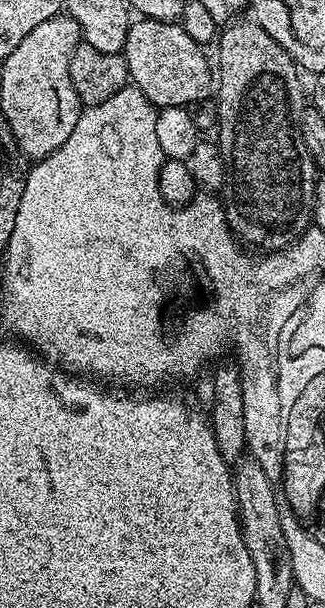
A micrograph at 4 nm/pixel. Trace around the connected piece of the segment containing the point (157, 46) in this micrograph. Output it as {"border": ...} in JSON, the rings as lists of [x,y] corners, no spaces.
{"border":[[[135,19],[130,22],[128,35],[122,50],[127,64],[127,75],[130,84],[140,89],[152,105],[163,108],[177,108],[179,106],[194,107],[198,101],[207,97],[207,92],[213,89],[213,65],[207,62],[204,46],[197,44],[189,35],[185,35],[182,24],[173,21],[149,21]]]}

